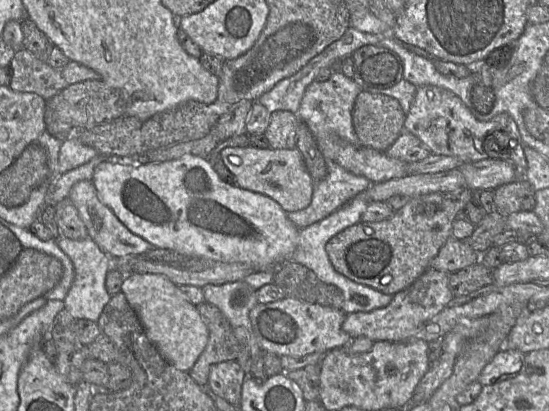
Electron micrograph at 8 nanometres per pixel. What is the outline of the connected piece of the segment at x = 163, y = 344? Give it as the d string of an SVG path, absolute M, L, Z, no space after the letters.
M157 274L125 275L121 292L161 356L178 370L189 372L208 343L208 328L196 306L180 293L177 285Z

